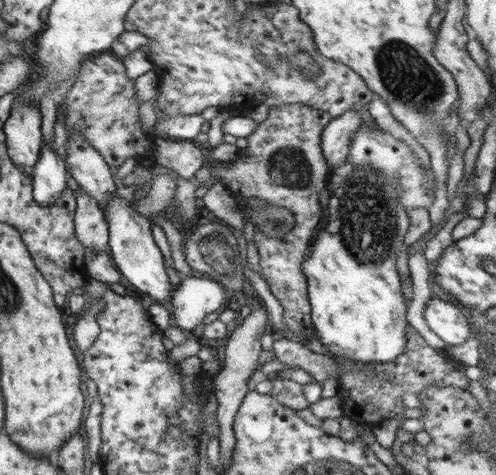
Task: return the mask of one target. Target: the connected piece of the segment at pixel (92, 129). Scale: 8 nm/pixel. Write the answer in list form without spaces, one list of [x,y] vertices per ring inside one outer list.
[[[94,55],[91,60],[85,60],[83,69],[79,71],[77,82],[73,84],[71,91],[61,100],[62,109],[66,111],[66,130],[68,131],[67,141],[71,141],[75,135],[81,135],[91,147],[95,148],[112,169],[123,165],[127,159],[125,155],[145,155],[147,149],[151,149],[151,139],[147,132],[143,132],[141,125],[137,123],[137,112],[141,101],[133,97],[113,97],[113,95],[123,95],[125,87],[133,87],[133,81],[129,81],[125,76],[125,66],[117,57],[113,55]]]

